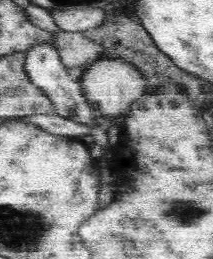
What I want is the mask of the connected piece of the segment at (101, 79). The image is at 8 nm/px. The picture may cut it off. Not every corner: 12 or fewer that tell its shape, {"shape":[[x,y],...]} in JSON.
{"shape":[[103,54],[79,79],[115,118],[149,89],[130,61]]}

